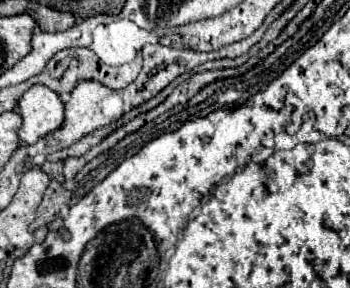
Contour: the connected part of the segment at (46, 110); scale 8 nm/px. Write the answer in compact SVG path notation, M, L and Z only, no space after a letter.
M33 85L27 89L19 99L17 111L23 117L19 129L19 139L23 143L35 143L63 123L63 101L45 85Z

